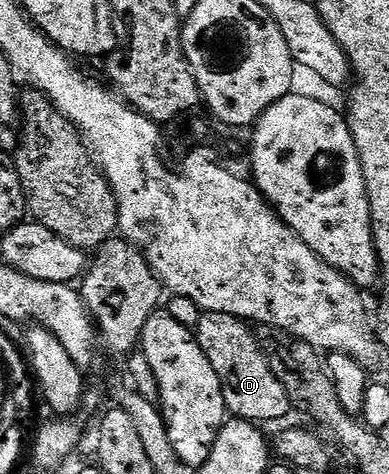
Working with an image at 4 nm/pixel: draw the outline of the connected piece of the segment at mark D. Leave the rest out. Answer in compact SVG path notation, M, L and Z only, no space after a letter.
M203 312L196 336L208 363L212 363L222 381L227 410L243 421L278 421L286 412L291 412L290 397L280 378L274 374L274 366L266 358L265 348L250 329L253 328L239 317Z

